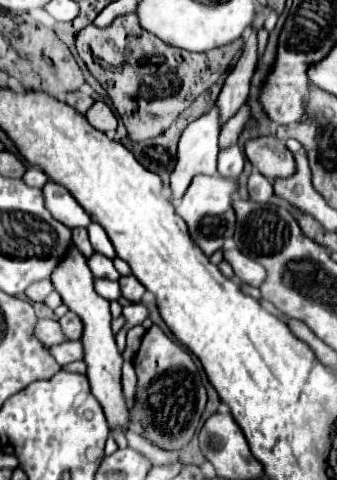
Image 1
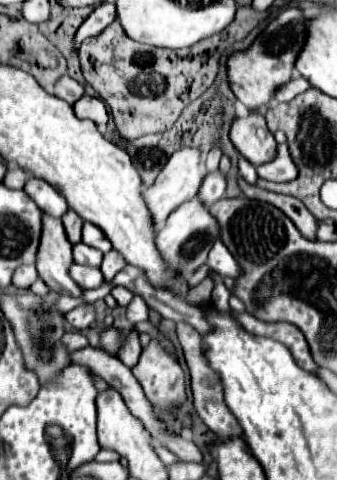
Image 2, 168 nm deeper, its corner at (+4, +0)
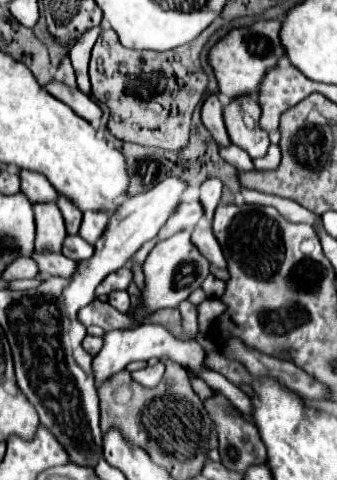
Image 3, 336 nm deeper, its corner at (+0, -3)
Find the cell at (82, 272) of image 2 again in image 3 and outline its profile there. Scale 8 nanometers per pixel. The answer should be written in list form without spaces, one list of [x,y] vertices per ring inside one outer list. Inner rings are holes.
[[[34,255],[32,257],[40,271],[46,271],[46,275],[56,275],[56,277],[70,277],[74,271],[78,271],[78,265],[64,257],[64,255]]]

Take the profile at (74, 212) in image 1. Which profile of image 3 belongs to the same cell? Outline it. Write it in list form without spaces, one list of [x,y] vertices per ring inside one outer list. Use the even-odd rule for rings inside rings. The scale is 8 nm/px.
[[[20,171],[20,179],[22,179],[22,193],[32,203],[56,203],[58,193],[44,175],[34,171]]]

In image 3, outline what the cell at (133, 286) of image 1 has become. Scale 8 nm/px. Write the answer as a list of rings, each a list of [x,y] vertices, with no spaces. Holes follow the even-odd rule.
[[[114,291],[108,301],[110,301],[110,305],[114,305],[120,313],[126,313],[126,311],[130,309],[130,297],[128,297],[126,291]]]

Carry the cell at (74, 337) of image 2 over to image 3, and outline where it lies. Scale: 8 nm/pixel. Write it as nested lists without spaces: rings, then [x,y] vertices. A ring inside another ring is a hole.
[[[86,335],[86,337],[84,337],[84,341],[82,341],[82,347],[84,347],[90,355],[96,355],[96,353],[102,349],[102,337]]]

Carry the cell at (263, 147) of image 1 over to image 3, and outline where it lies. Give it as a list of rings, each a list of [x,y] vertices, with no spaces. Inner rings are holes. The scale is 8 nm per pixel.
[[[256,97],[234,99],[224,109],[224,121],[230,141],[244,149],[252,159],[266,155],[270,147],[268,133],[260,127],[260,113],[262,111]]]

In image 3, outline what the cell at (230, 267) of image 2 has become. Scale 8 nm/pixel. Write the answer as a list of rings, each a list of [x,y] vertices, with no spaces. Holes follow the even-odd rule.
[[[202,217],[198,221],[198,225],[192,231],[192,239],[196,243],[196,247],[202,251],[202,255],[206,255],[206,259],[218,267],[218,269],[226,269],[226,259],[222,255],[222,249],[212,233],[212,223],[206,223],[206,217]]]

